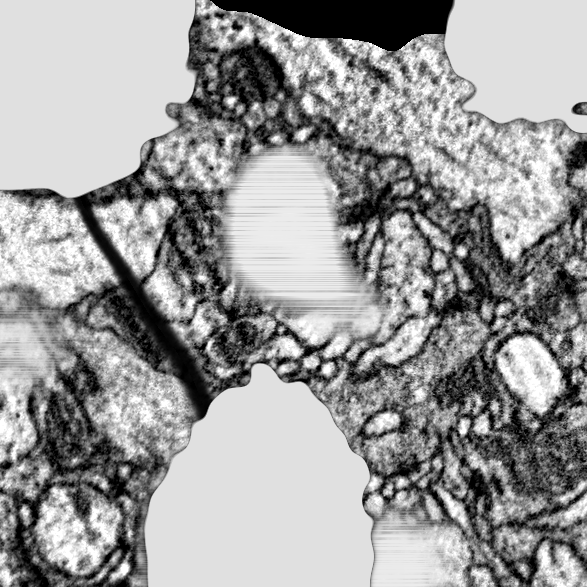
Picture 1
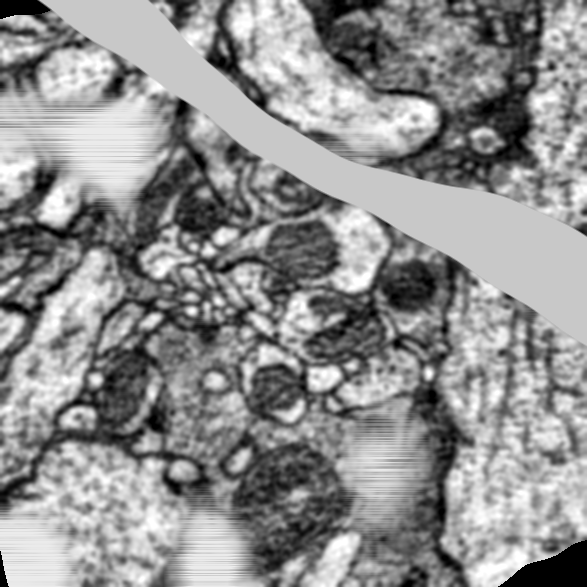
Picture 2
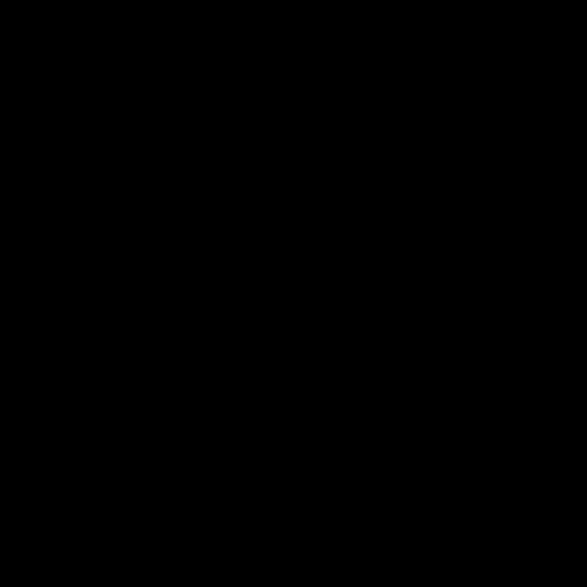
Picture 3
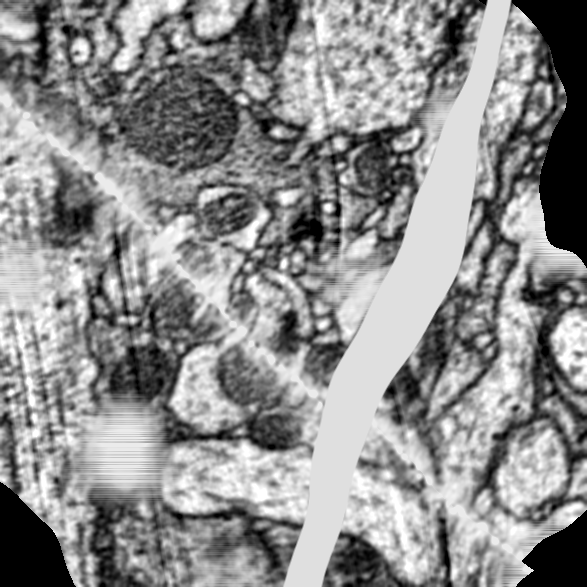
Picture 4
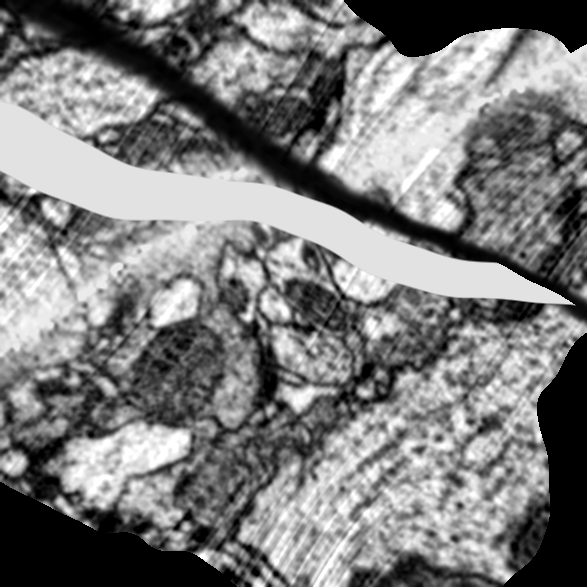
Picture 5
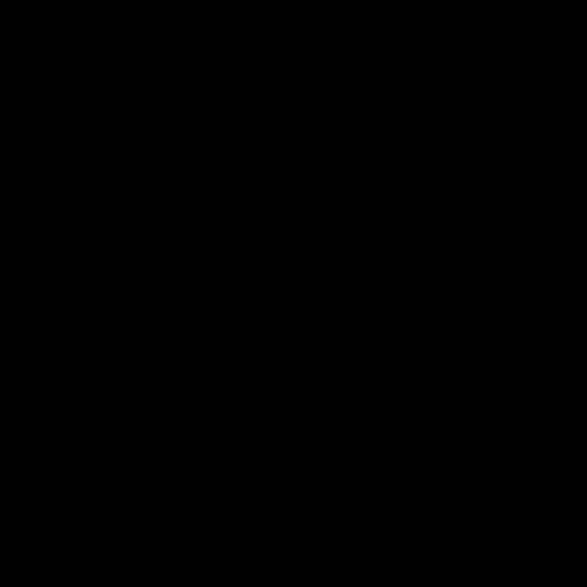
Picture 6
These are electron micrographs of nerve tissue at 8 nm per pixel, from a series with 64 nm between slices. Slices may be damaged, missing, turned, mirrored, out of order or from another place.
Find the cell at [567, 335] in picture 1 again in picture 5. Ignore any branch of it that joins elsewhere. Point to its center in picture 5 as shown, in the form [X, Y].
[148, 499]

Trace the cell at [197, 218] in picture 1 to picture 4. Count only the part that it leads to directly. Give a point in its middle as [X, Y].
[281, 426]

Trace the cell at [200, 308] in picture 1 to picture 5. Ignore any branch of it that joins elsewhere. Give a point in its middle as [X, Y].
[306, 148]

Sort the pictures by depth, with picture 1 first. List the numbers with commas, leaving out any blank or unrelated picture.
1, 5, 2, 4

